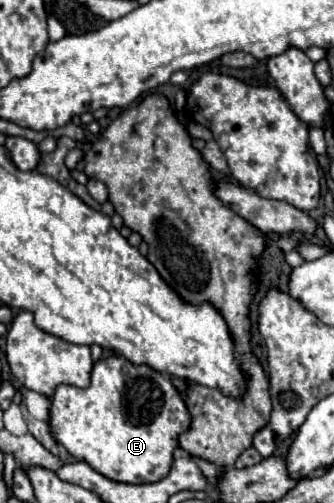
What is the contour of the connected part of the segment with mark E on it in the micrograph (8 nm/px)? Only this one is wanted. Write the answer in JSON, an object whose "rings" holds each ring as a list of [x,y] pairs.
{"rings":[[[110,355],[94,365],[90,387],[56,387],[50,427],[74,459],[86,461],[104,477],[120,483],[154,483],[168,475],[178,437],[190,427],[190,415],[170,377]]]}

